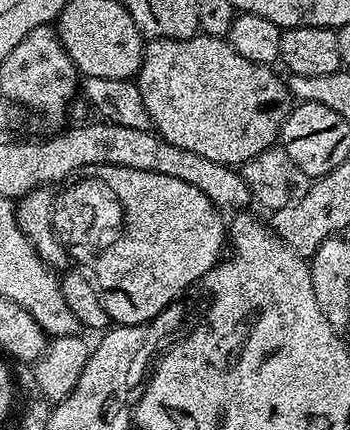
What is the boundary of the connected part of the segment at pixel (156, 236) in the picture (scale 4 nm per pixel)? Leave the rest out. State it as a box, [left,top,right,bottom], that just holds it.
[92,166,228,325]

